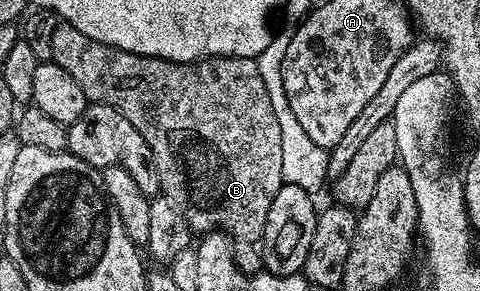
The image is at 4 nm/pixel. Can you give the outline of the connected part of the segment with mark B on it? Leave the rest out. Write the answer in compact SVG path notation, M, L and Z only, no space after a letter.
M64 21L58 22L51 33L51 53L53 54L52 62L58 63L63 69L67 69L67 73L71 73L71 77L75 77L75 81L79 81L79 89L83 89L89 103L102 103L119 109L123 113L123 117L127 117L127 121L131 121L131 125L135 125L135 129L139 129L143 141L147 141L149 152L153 158L153 173L157 177L160 194L176 207L190 232L210 233L218 231L224 233L231 240L233 258L237 260L238 264L244 265L246 268L253 266L256 268L259 263L258 248L261 246L261 238L265 232L267 209L271 209L271 201L275 201L275 193L279 193L283 182L281 178L283 147L279 137L279 121L275 121L275 113L271 109L271 97L267 93L267 85L263 81L263 73L259 69L257 59L212 55L209 59L196 59L194 63L176 63L166 59L127 53L123 49L103 45L99 41L87 37L87 33L79 33L79 29L75 29L75 25Z

